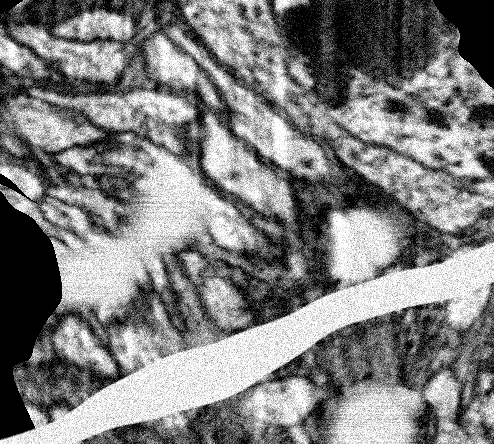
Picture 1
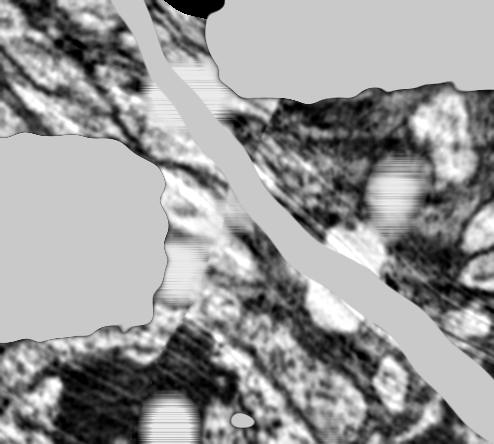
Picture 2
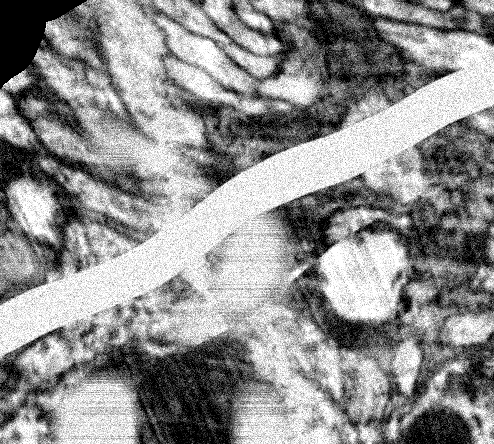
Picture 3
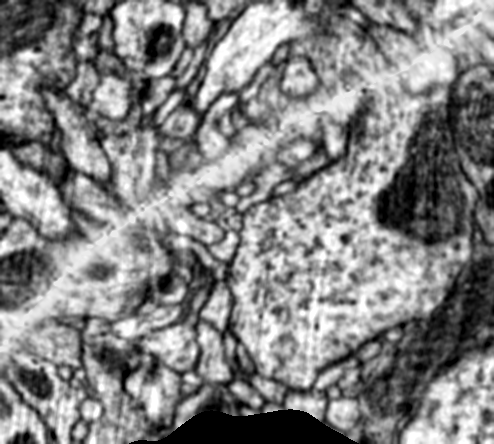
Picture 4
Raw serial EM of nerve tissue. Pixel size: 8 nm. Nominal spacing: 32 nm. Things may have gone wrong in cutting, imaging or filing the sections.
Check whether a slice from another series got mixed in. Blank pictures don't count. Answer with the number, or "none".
4

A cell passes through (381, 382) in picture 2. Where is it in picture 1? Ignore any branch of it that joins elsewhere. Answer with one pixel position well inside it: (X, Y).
(466, 305)

